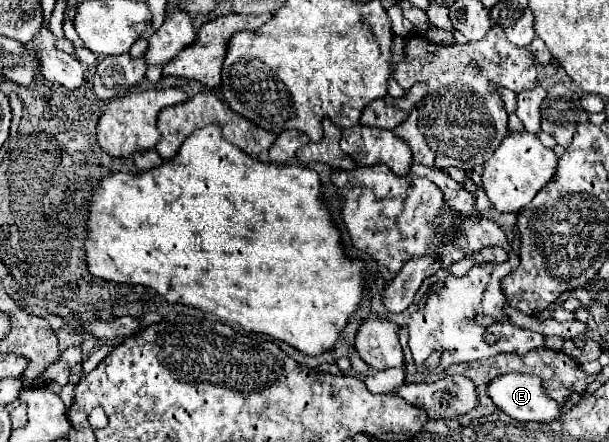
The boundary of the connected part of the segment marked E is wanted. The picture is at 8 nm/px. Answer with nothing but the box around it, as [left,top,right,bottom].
[488,375,562,423]

